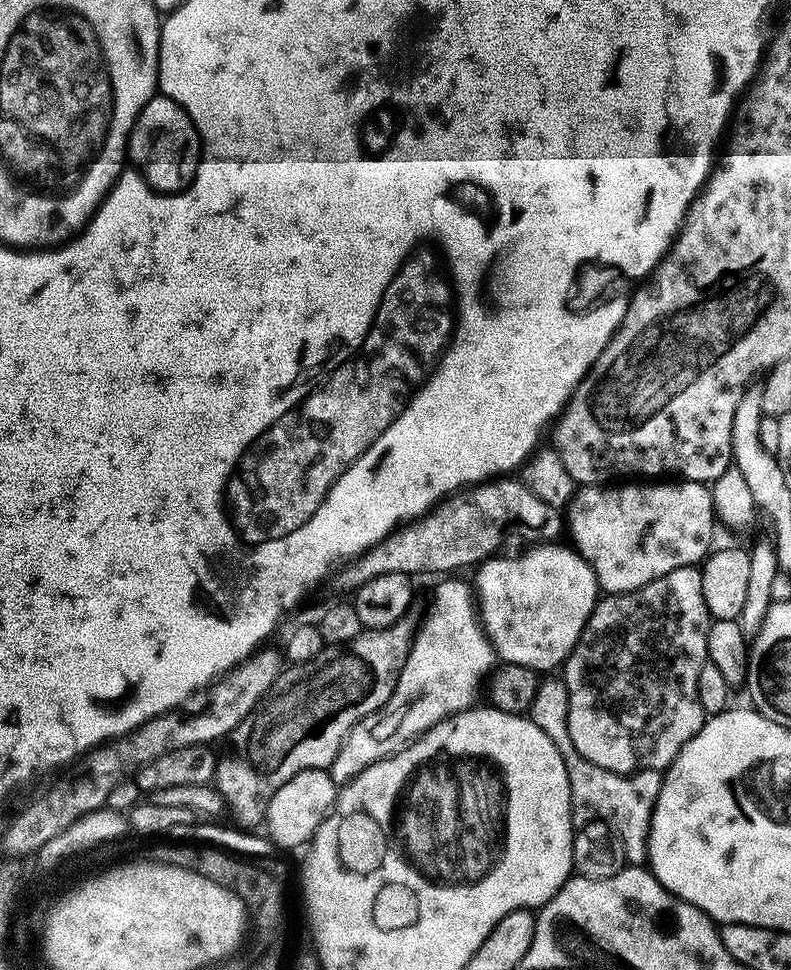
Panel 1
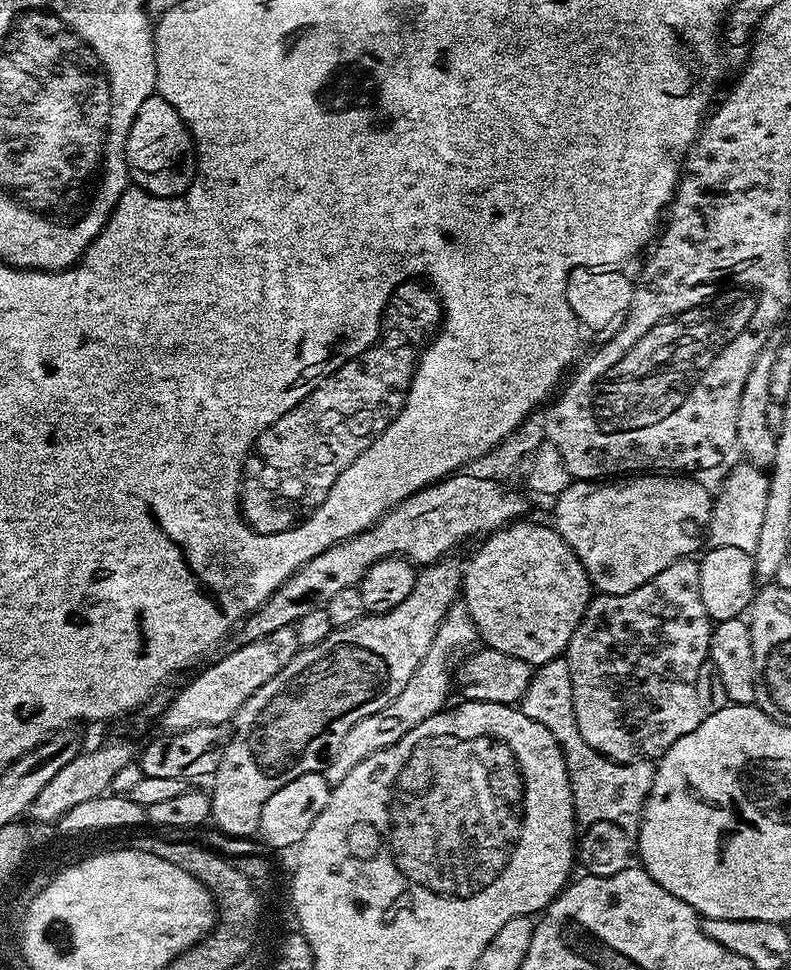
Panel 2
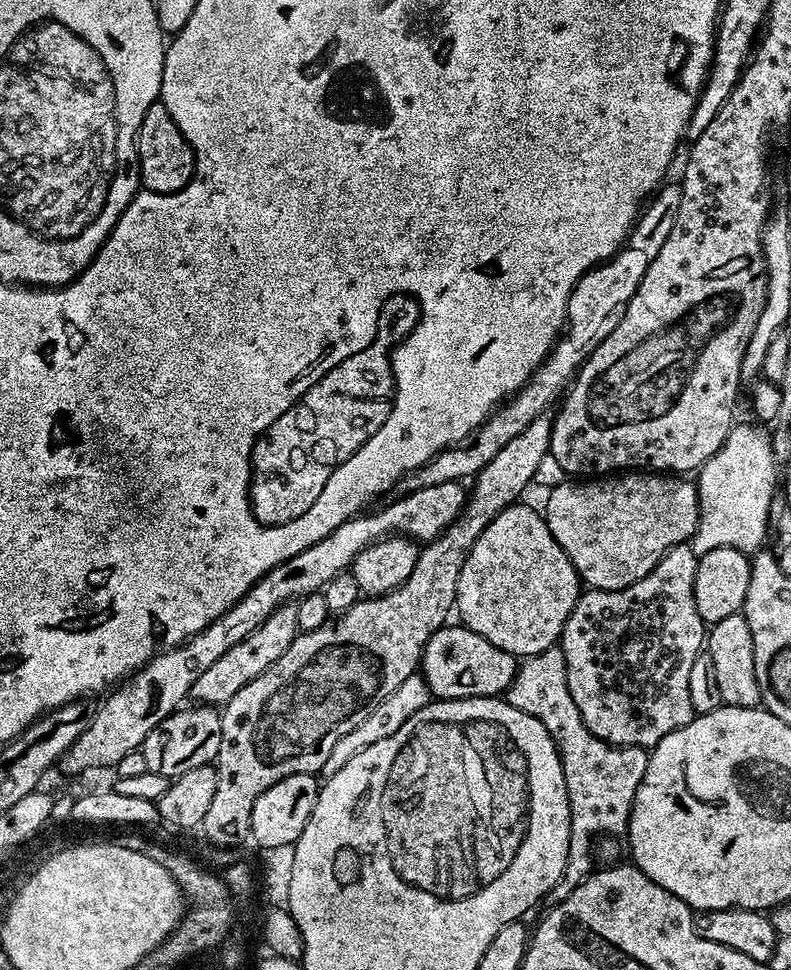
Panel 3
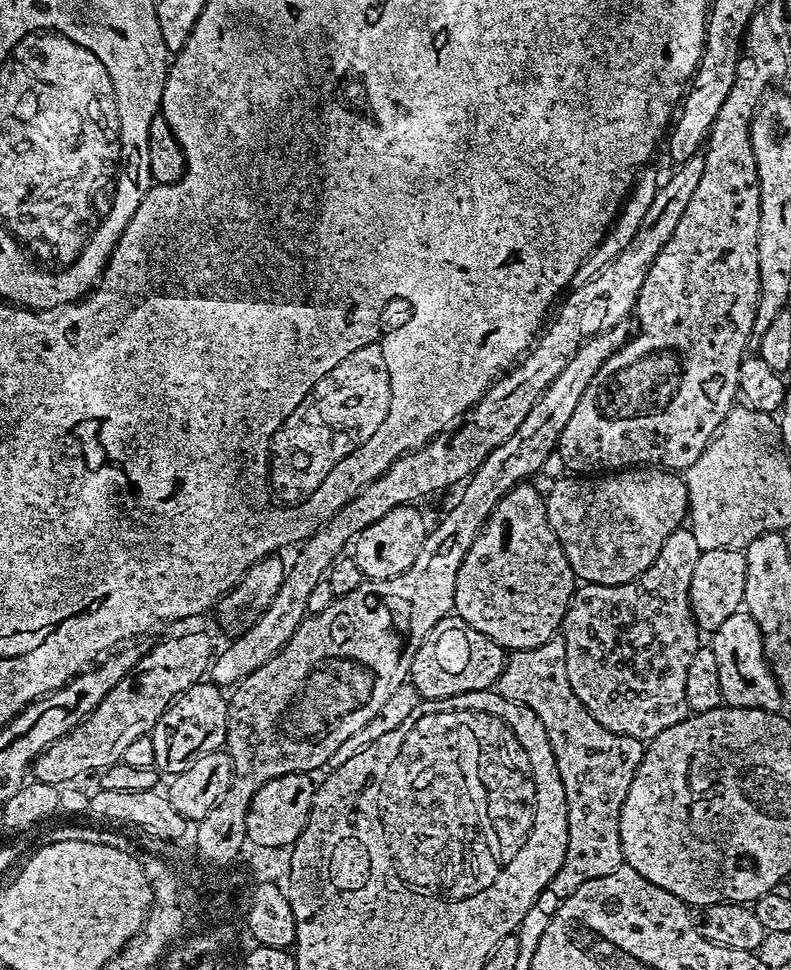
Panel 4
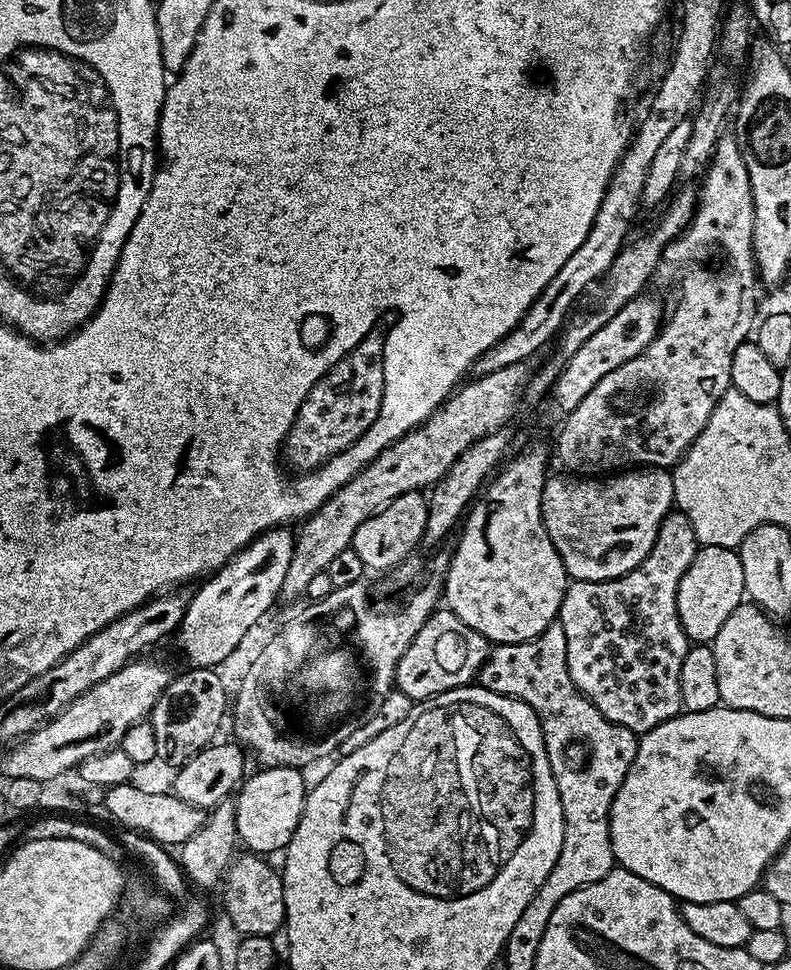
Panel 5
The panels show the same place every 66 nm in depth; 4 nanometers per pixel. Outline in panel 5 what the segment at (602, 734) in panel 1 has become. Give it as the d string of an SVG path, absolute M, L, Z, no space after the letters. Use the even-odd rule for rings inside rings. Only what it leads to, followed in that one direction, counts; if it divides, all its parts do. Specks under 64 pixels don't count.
M679 510L668 513L650 554L637 568L613 580L572 580L558 622L566 630L566 666L574 686L610 722L643 734L681 715L678 674L690 647L678 618L678 582L694 562L698 541Z

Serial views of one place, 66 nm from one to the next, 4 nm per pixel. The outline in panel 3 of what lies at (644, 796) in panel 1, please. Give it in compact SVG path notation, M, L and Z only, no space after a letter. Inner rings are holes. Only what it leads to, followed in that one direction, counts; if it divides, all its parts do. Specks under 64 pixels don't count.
M559 646L542 650L542 654L523 657L506 699L510 706L538 718L538 722L546 726L562 762L566 794L570 802L572 833L562 878L547 895L549 901L559 902L592 875L594 841L597 838L623 837L627 833L634 794L642 782L642 774L646 774L649 749L613 746L590 734L586 722L582 722L582 714L578 714L578 706L574 706L566 678L566 658Z

